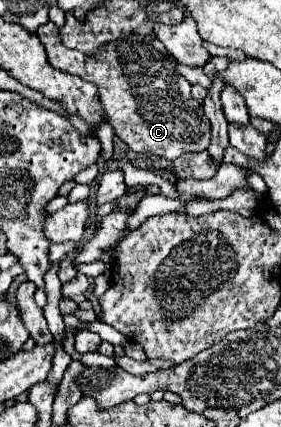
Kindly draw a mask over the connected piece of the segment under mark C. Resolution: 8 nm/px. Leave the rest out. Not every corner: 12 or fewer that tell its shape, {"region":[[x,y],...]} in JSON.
{"region":[[53,22],[53,68],[99,88],[129,150],[207,150],[211,122],[159,40],[121,38],[89,58]]}

